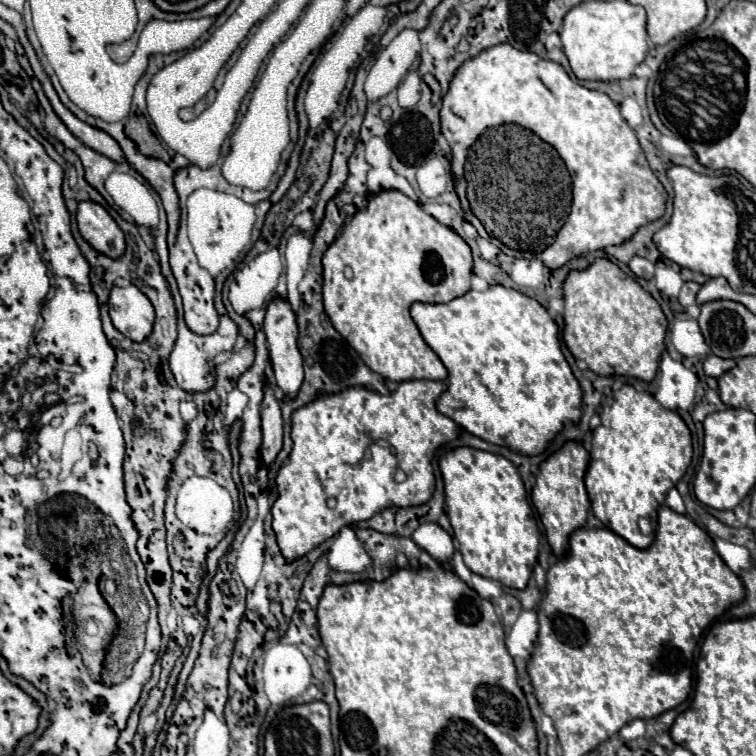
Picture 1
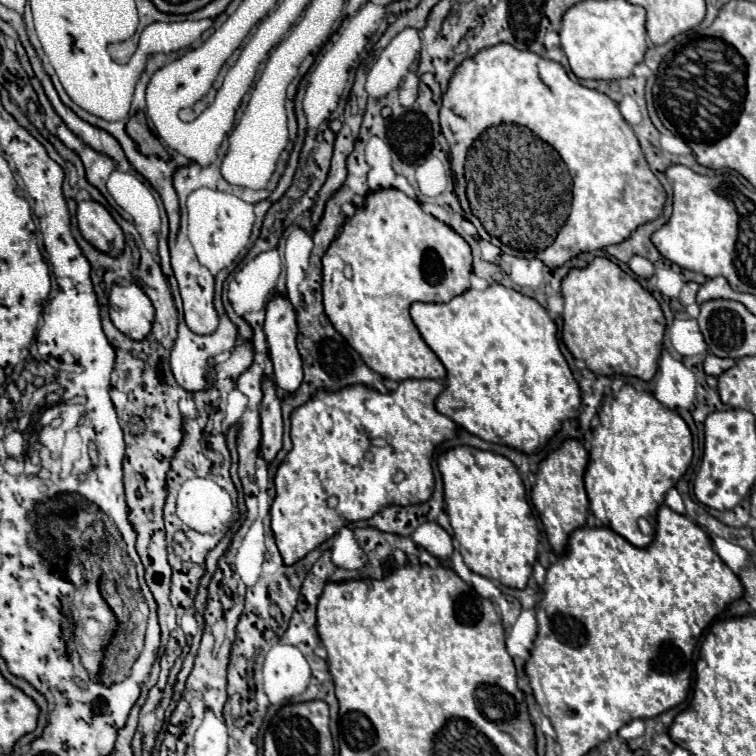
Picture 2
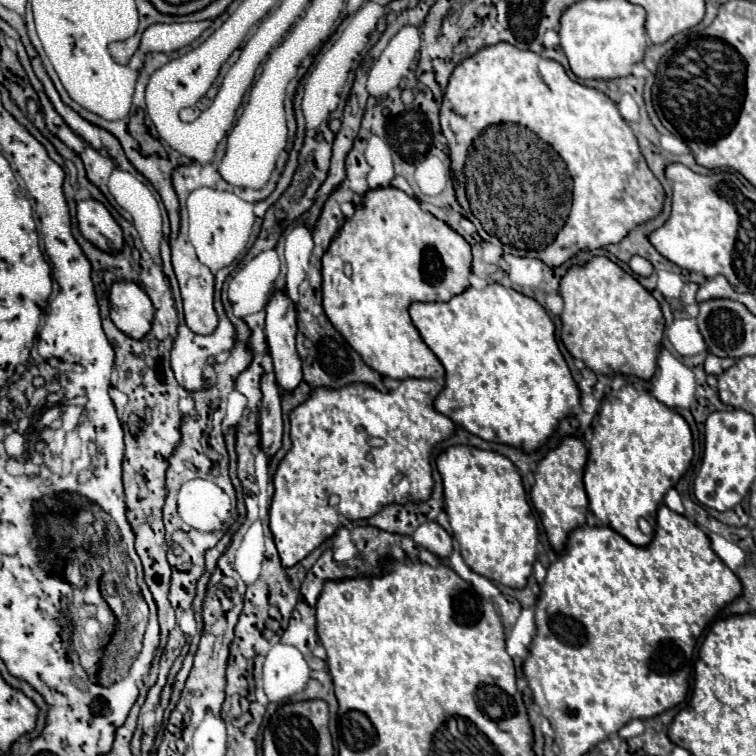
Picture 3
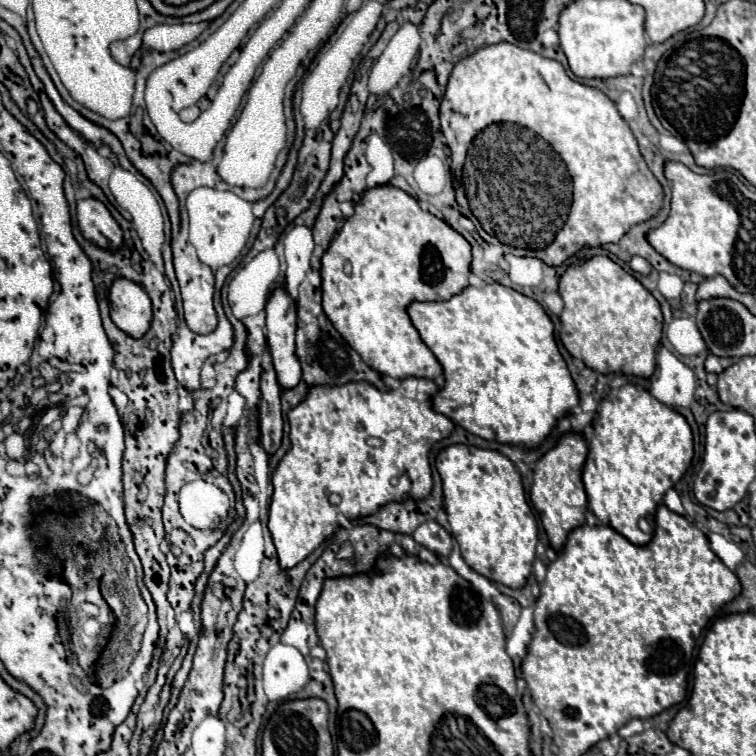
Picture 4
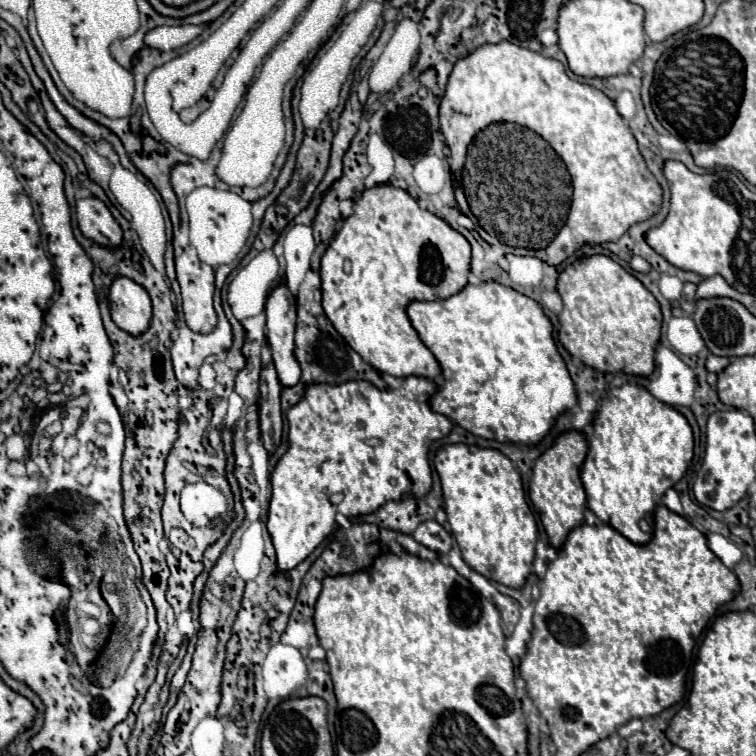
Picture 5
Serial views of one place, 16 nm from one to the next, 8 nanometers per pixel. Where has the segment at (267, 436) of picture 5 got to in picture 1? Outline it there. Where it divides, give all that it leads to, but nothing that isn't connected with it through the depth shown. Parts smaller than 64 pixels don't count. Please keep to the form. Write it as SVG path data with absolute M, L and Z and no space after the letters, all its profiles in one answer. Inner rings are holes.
M266 384L264 388L266 396L262 402L262 448L260 448L260 458L264 466L272 466L276 460L278 452L282 450L282 414L280 414L280 404L274 400L274 394L270 386Z

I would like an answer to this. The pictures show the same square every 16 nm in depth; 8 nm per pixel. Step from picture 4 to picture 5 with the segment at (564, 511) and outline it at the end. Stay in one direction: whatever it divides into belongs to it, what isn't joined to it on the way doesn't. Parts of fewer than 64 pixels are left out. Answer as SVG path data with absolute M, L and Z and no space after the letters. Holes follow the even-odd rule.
M566 432L558 436L556 444L546 450L532 470L532 482L530 482L530 500L544 524L544 530L548 534L548 540L552 548L560 550L568 532L580 524L584 524L584 510L586 510L586 492L580 480L580 466L584 462L588 448L586 440L578 432Z

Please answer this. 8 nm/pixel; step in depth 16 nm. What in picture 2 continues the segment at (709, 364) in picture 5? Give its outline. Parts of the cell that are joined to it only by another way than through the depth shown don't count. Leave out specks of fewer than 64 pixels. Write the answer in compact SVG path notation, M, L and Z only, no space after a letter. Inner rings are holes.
M710 354L706 360L704 360L704 372L710 374L710 376L720 376L722 372L726 372L728 368L732 368L736 362L732 358L718 358L714 354Z

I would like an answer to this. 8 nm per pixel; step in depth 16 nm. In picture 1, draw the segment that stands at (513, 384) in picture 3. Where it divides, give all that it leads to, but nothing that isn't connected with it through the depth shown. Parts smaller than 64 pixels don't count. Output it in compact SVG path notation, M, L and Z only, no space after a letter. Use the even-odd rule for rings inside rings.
M496 284L486 292L470 290L448 304L416 302L412 304L412 318L426 344L440 356L448 370L450 386L440 396L438 410L464 430L518 454L536 456L548 448L566 422L580 420L582 388L560 350L558 324L534 298Z

